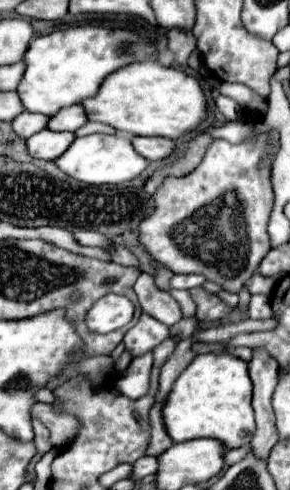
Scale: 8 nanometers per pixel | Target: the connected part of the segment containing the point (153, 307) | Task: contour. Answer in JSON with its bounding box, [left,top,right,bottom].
[135,273,181,327]

